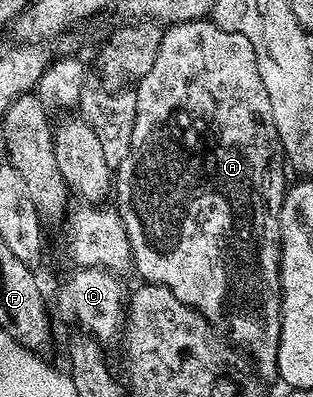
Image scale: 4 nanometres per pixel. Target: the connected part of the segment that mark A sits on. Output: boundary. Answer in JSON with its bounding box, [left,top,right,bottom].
[113,18,289,380]

